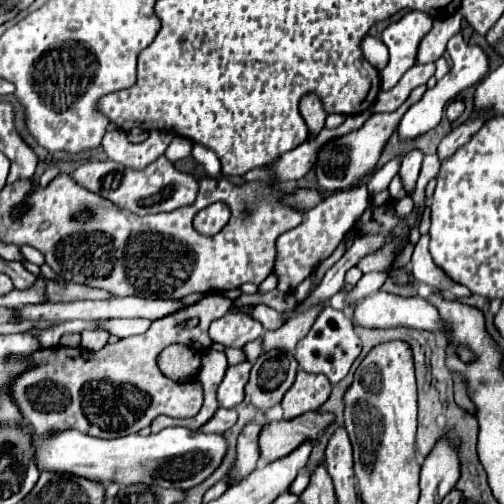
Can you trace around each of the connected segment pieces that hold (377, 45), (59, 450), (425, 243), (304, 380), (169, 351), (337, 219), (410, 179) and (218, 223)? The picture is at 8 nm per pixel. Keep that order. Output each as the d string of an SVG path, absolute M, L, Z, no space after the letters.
M370 35L364 37L362 51L364 51L364 57L378 71L383 70L389 62L388 48L386 45L382 45L382 41L378 37L370 37Z
M166 427L156 435L150 433L148 437L142 437L136 433L118 439L96 439L70 429L48 433L42 439L34 435L34 447L42 471L66 471L102 485L116 481L122 487L146 483L162 485L166 489L190 489L206 481L220 467L228 451L228 441L224 435L202 433L188 427Z
M429 234L422 235L416 249L414 249L414 255L412 255L410 265L412 265L412 273L414 273L416 281L428 283L436 291L450 289L456 297L470 297L472 295L470 289L466 289L464 285L454 283L442 269L438 269L438 265L434 265L434 261L430 259L429 241Z
M298 371L294 385L282 399L284 419L294 419L308 411L318 411L330 397L330 391L332 383L326 377Z
M174 343L158 355L158 369L174 381L192 379L200 369L200 353L188 345Z
M366 185L354 187L346 193L334 193L328 199L324 199L322 203L318 203L314 209L310 209L304 215L306 219L298 227L280 235L278 237L278 257L276 257L276 265L274 265L274 273L280 279L278 291L292 293L310 275L310 271L316 263L330 257L332 251L342 241L342 237L354 225L354 219L366 211L368 201L370 201L370 195L366 191Z
M410 151L404 159L402 159L402 165L400 165L400 179L402 179L402 187L406 191L406 195L410 195L416 187L416 179L418 179L418 173L420 173L420 163L422 163L422 153L420 151Z
M214 203L196 215L194 227L202 235L216 235L228 223L228 219L230 219L230 211L226 209L226 205Z

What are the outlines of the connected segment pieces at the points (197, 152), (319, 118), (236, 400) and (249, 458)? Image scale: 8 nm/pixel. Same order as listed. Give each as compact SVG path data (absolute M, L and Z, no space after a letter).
M192 141L192 157L194 157L198 163L202 163L204 169L206 169L210 175L214 175L214 177L220 175L220 165L218 165L216 153L214 153L212 149L208 149L208 147Z
M308 93L308 95L302 97L302 101L300 101L300 115L306 121L306 125L310 129L310 135L314 135L314 137L324 129L324 121L328 117L328 113L322 107L320 97L314 95L314 93Z
M248 361L228 367L226 377L218 387L220 407L236 407L236 405L240 405L244 401L244 385L248 381L250 369L252 369L252 365Z
M250 421L242 427L242 431L238 435L238 447L236 447L238 459L236 459L234 469L230 471L230 477L234 481L244 479L246 475L250 475L256 469L256 463L258 463L258 457L260 457L258 437L260 437L262 427L264 427L264 423L256 423L256 421Z

